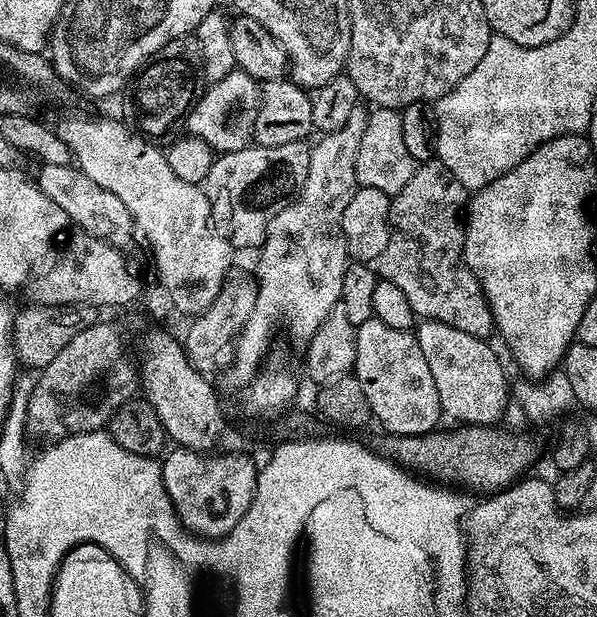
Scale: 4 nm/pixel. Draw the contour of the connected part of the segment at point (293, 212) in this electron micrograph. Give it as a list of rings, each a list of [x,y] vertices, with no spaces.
[[[358,107],[354,115],[350,115],[346,127],[323,134],[320,142],[311,146],[310,171],[306,171],[302,191],[285,209],[278,211],[270,223],[264,243],[259,246],[260,258],[254,271],[258,282],[257,302],[236,334],[235,356],[226,369],[230,384],[243,387],[256,378],[269,356],[268,344],[280,323],[288,328],[294,340],[306,343],[339,306],[342,275],[346,275],[346,267],[350,264],[340,224],[342,211],[346,211],[346,203],[350,203],[358,188],[358,143],[362,143],[362,131],[367,122],[365,110]]]

